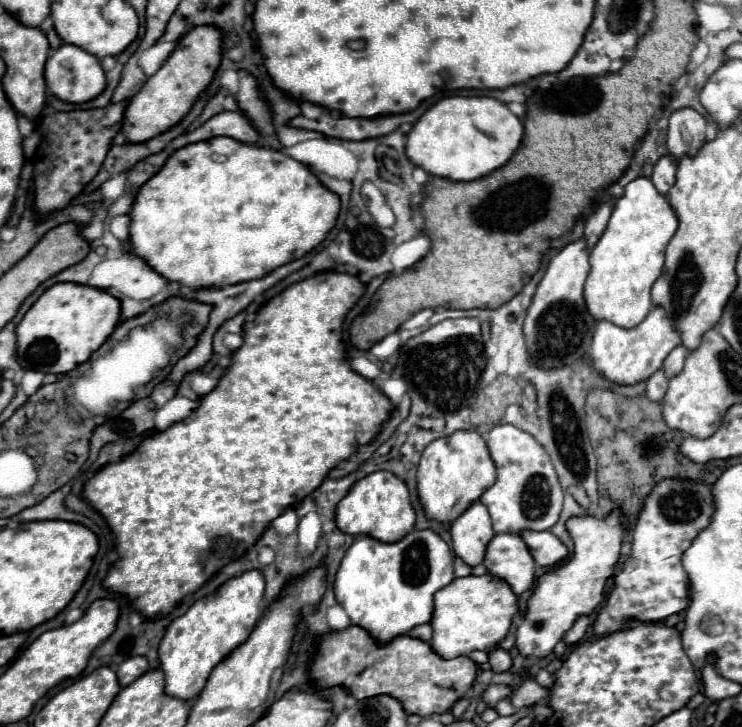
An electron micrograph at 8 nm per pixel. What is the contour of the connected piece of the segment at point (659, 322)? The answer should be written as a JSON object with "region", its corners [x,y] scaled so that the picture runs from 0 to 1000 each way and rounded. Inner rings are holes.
{"region":[[[881,421],[860,448],[846,454],[825,443],[809,440],[795,476],[795,492],[801,506],[819,523],[833,528],[857,528],[863,523],[871,523],[879,512],[884,512],[884,506],[892,503],[903,481],[908,481],[914,473],[919,473],[919,465],[916,457],[908,451],[906,437],[892,421]]]}

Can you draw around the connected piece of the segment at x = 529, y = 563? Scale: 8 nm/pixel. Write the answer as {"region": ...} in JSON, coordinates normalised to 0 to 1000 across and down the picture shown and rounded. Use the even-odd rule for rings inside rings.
{"region":[[[668,735],[655,754],[652,779],[663,792],[685,801],[695,820],[720,803],[722,776],[698,735]]]}

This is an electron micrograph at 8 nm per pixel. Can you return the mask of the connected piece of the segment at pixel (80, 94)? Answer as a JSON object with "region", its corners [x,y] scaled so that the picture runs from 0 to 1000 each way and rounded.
{"region":[[[84,61],[78,69],[70,72],[70,77],[62,85],[59,107],[62,107],[62,118],[73,132],[97,143],[119,140],[143,121],[143,105],[135,91],[135,83],[100,61]]]}

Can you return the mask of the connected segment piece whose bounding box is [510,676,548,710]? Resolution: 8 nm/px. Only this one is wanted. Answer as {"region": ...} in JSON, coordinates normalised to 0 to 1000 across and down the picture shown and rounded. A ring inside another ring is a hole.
{"region":[[[709,930],[704,935],[701,944],[695,944],[687,955],[687,966],[693,968],[693,974],[706,974],[706,971],[714,971],[714,968],[722,968],[728,963],[733,963],[739,957],[739,949],[730,946],[717,930]]]}

